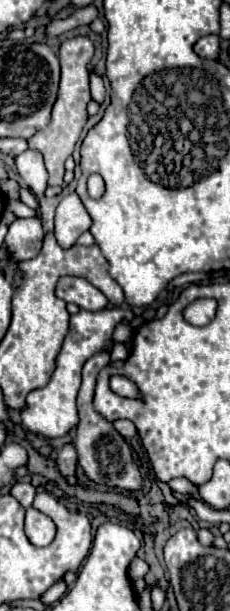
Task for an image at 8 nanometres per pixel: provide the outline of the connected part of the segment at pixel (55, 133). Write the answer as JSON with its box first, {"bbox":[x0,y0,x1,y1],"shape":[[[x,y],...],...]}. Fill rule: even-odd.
{"bbox":[28,36,94,186],"shape":[[[78,36],[78,38],[72,38],[72,40],[66,40],[62,42],[60,46],[60,66],[62,66],[62,80],[60,80],[60,90],[58,90],[58,98],[56,98],[56,104],[52,108],[52,122],[48,124],[46,130],[42,132],[36,132],[30,140],[28,140],[28,146],[32,150],[38,150],[42,152],[44,156],[44,166],[50,174],[48,178],[48,186],[58,186],[62,182],[62,176],[64,176],[64,162],[66,158],[72,154],[78,138],[80,138],[80,132],[82,132],[82,126],[86,124],[86,118],[88,118],[88,112],[86,112],[86,104],[90,100],[90,88],[88,88],[88,62],[94,54],[94,44],[84,38],[84,36]]]}

